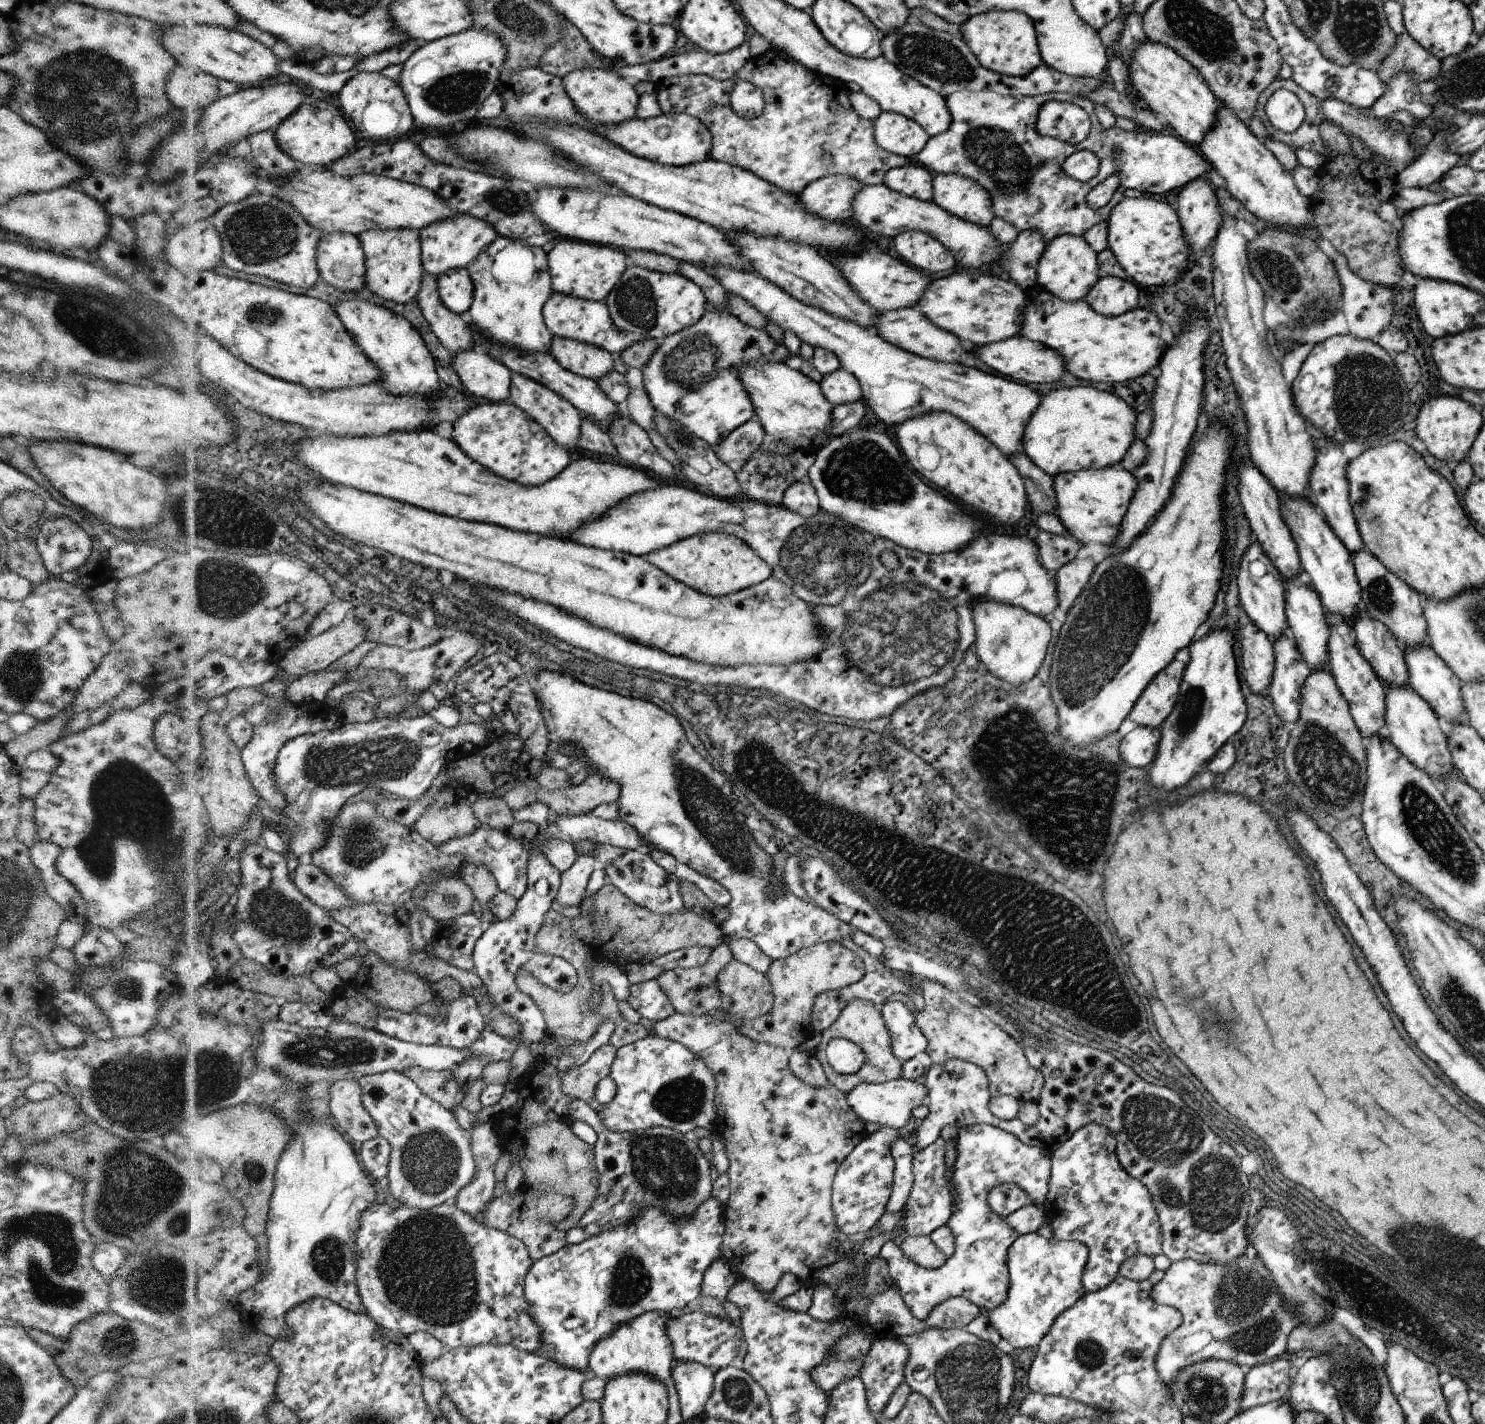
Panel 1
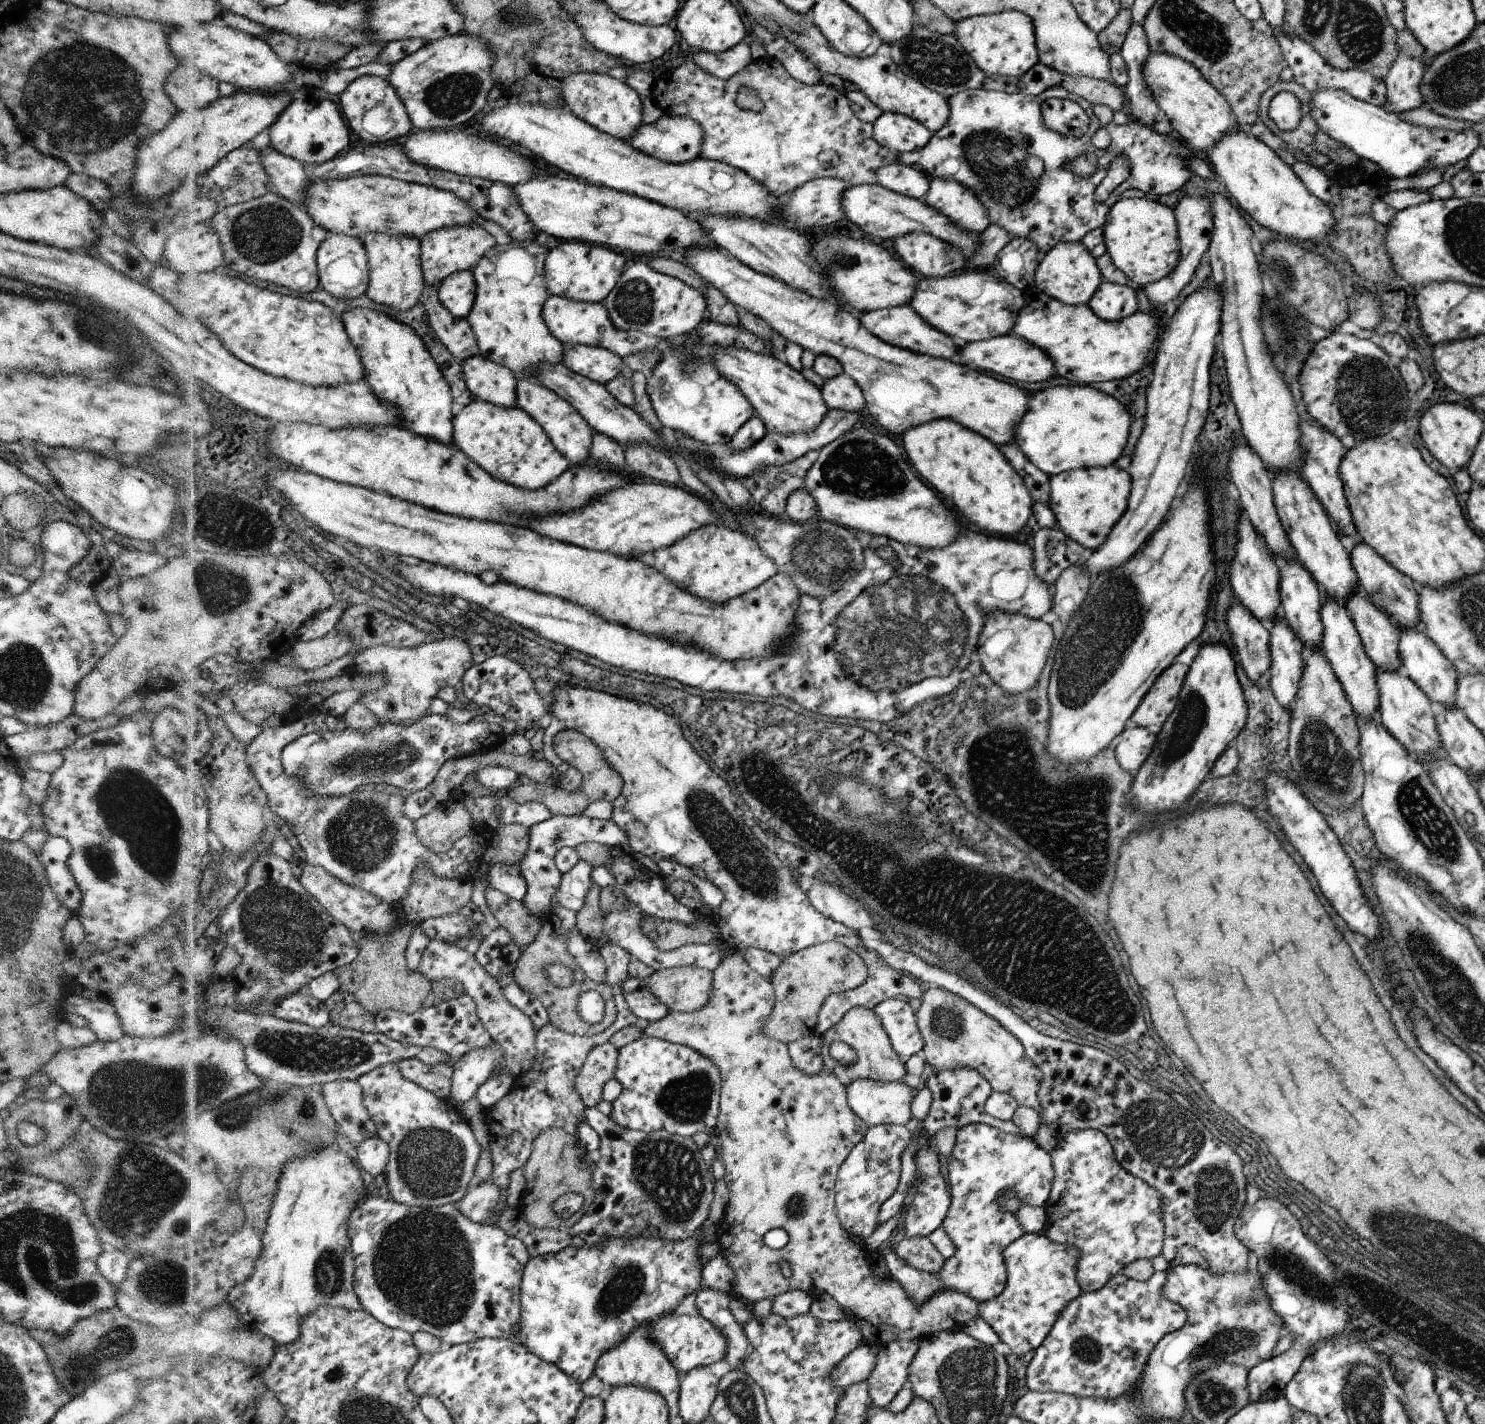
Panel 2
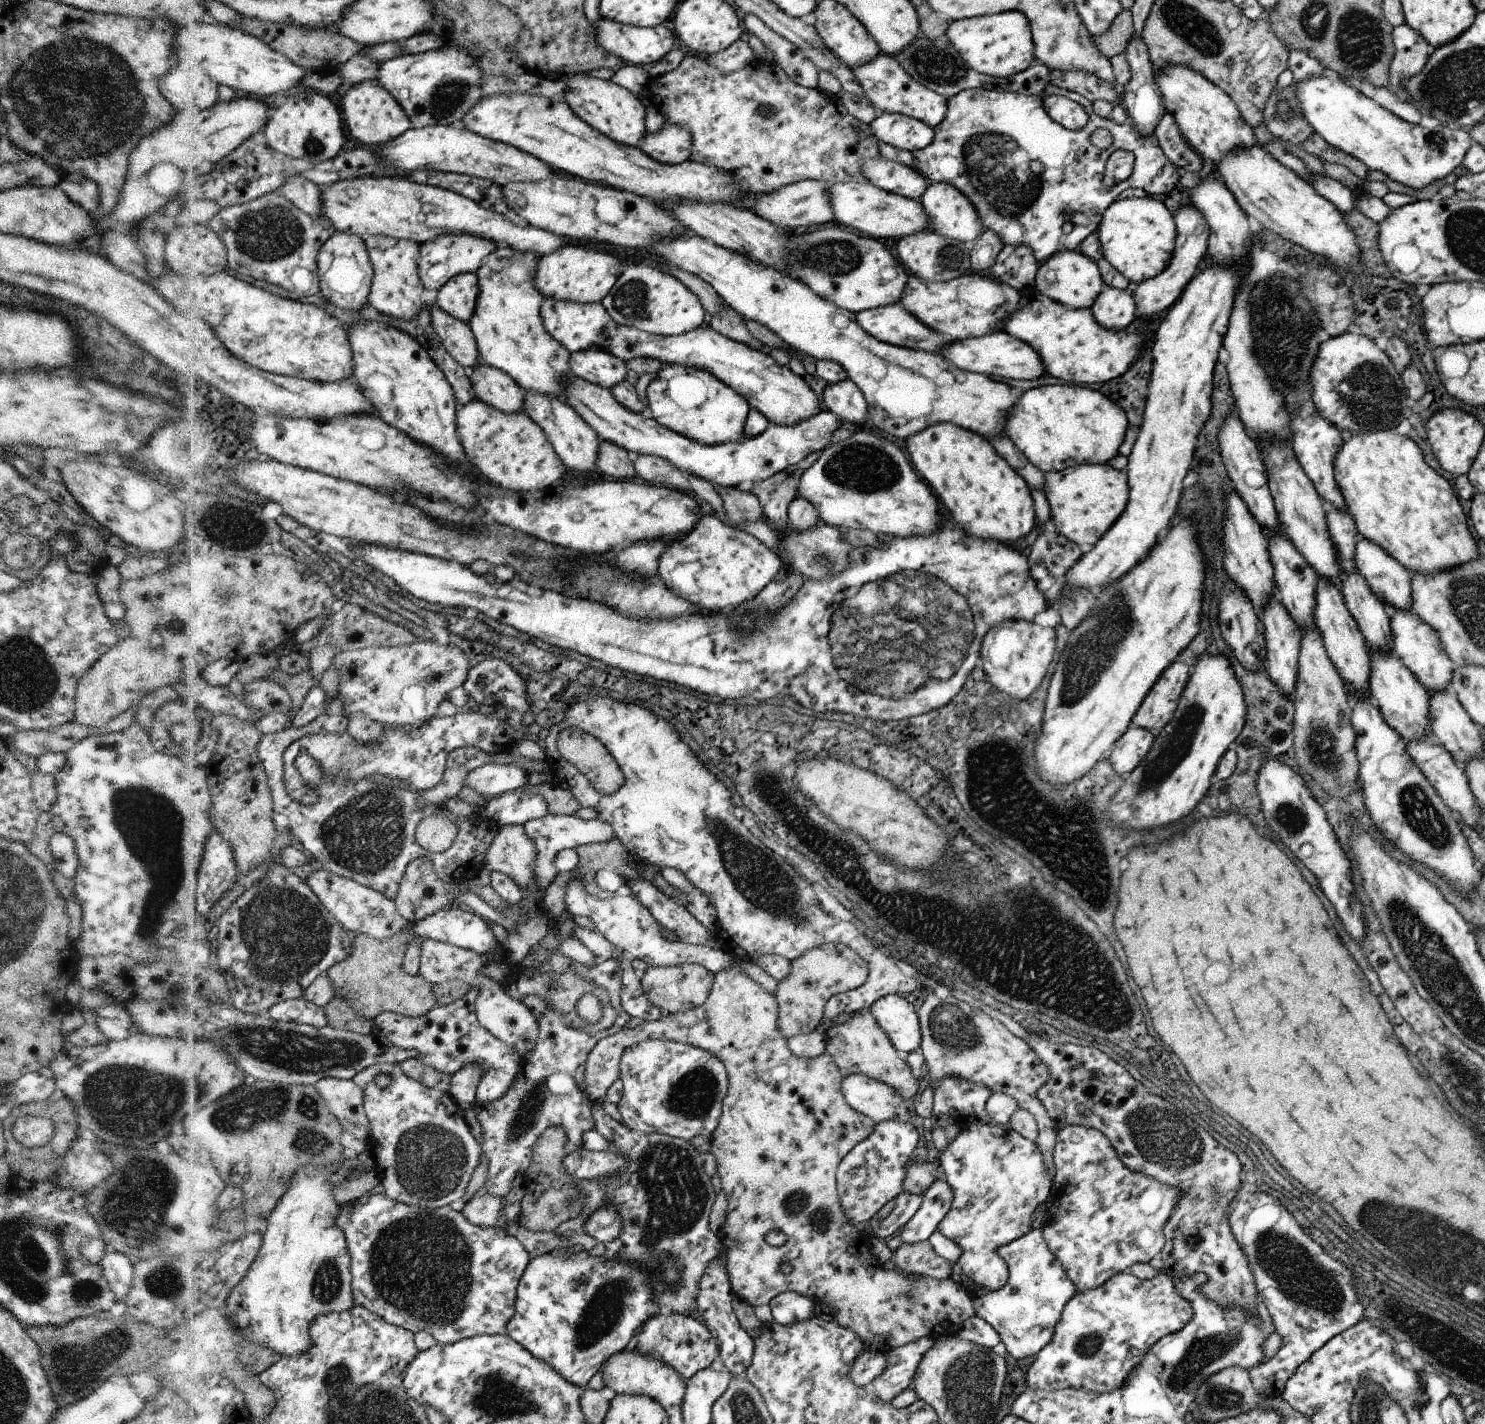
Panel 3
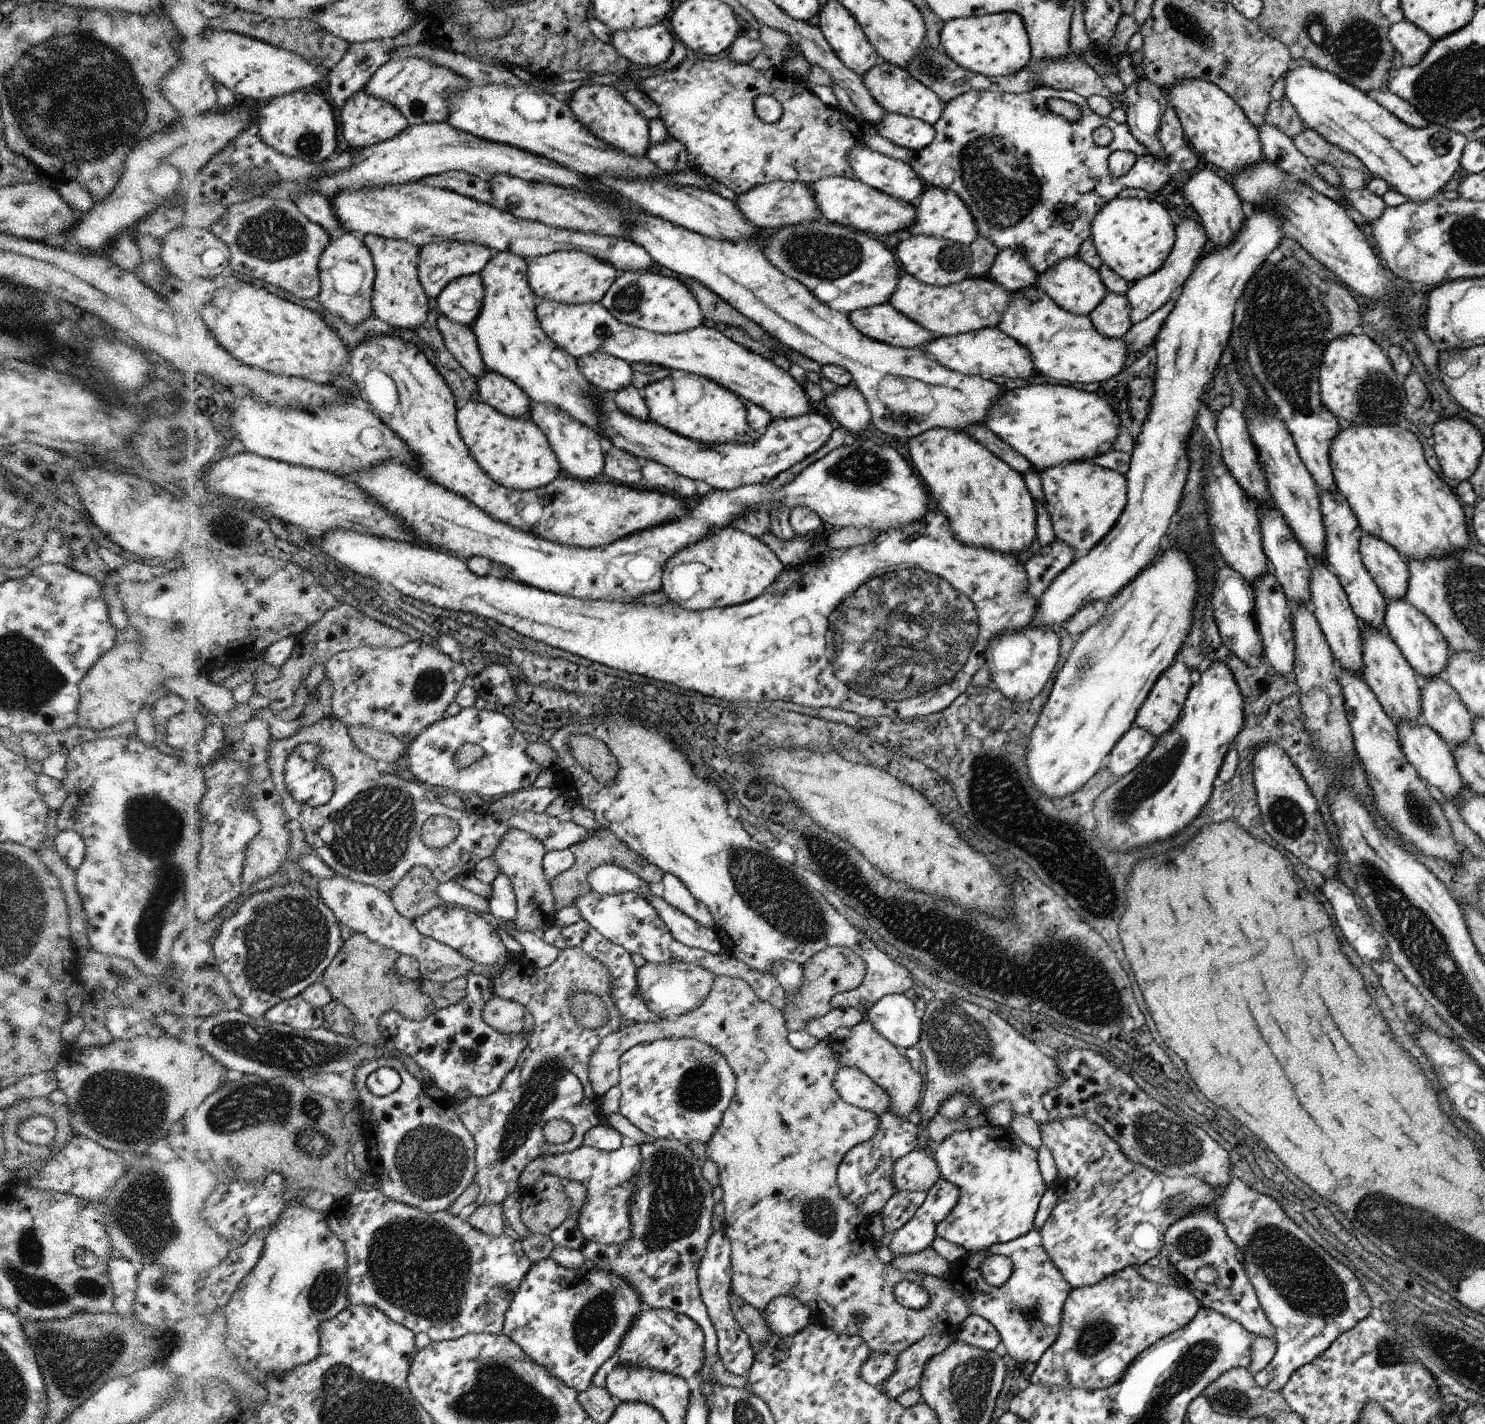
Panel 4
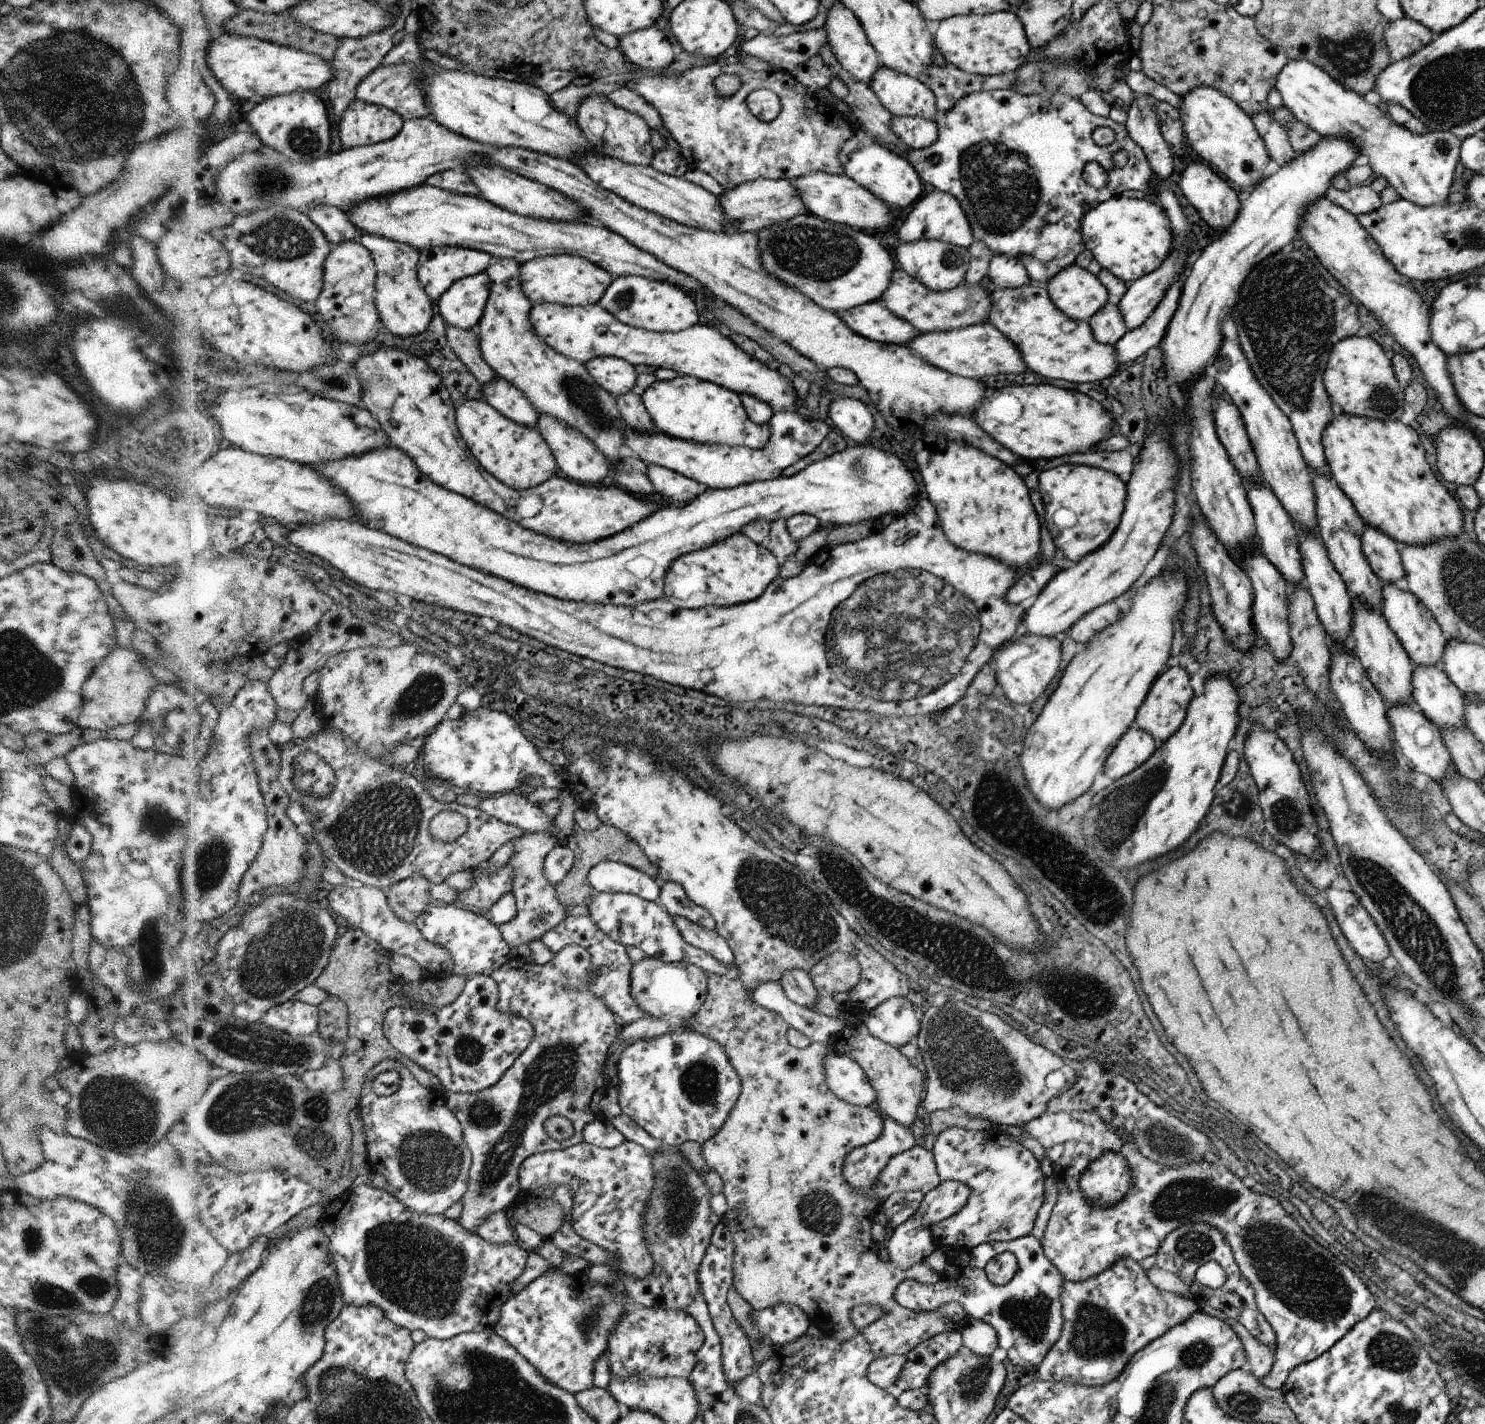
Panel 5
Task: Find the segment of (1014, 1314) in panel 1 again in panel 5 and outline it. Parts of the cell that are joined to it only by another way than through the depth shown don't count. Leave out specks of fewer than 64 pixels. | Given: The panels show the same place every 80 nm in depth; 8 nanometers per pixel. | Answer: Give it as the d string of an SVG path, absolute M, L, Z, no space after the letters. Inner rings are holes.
M1030 1233L1020 1239L982 1243L972 1250L963 1250L962 1254L957 1257L947 1259L946 1270L941 1274L941 1279L936 1284L927 1285L912 1279L906 1279L898 1286L896 1299L904 1308L915 1313L935 1311L941 1304L956 1301L965 1308L969 1318L983 1320L992 1325L992 1328L997 1332L999 1346L1006 1350L1007 1357L1012 1364L1025 1367L1040 1366L1046 1353L1061 1335L1064 1324L1061 1294L1065 1281L1061 1271L1045 1255L1041 1241ZM1006 1251L1011 1252L1017 1258L1018 1270L1008 1284L995 1285L987 1276L986 1266L994 1256L1001 1255Z

